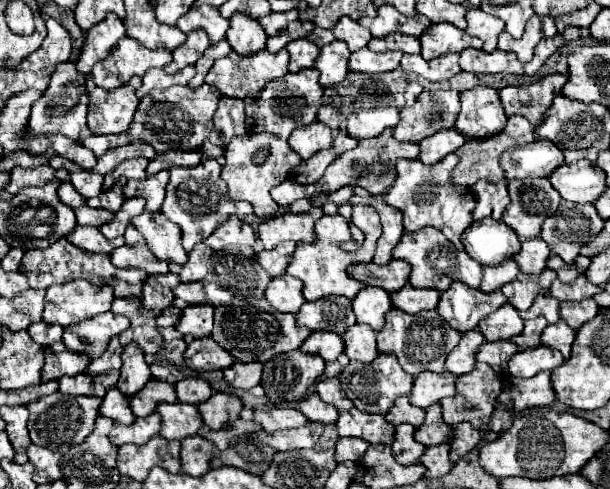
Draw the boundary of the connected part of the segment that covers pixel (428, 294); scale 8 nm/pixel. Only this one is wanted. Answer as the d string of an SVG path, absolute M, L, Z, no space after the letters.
M407 285L405 289L399 289L391 295L393 307L407 311L407 313L421 313L425 309L437 309L437 301L439 301L439 293L433 289L413 289L411 285Z

